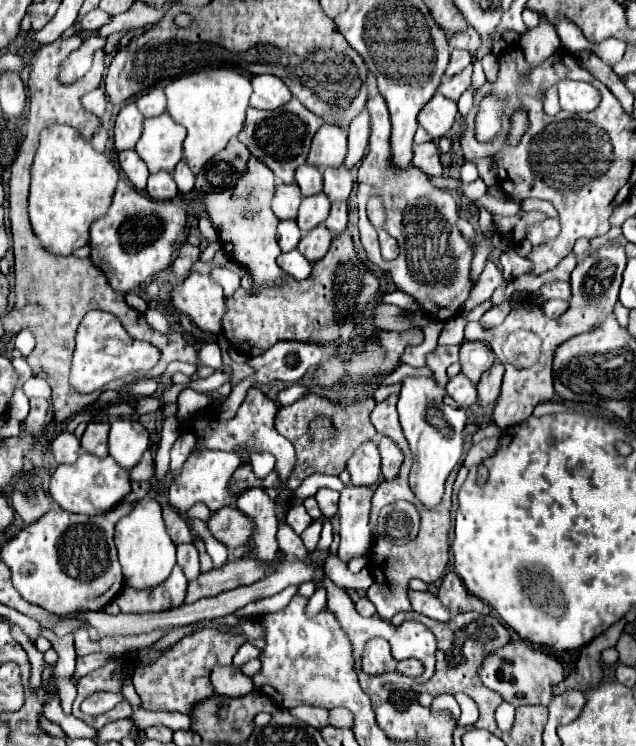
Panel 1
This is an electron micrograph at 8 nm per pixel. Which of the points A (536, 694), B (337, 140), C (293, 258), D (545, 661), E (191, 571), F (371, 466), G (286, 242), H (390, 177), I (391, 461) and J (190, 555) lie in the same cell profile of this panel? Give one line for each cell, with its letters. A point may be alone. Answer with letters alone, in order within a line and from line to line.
A D
B
C
E J
F
G
H
I

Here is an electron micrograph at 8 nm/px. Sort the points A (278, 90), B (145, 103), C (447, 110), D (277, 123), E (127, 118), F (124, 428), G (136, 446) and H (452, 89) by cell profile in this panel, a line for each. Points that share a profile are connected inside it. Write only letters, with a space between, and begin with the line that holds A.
A
B
C
D
E
F G
H

